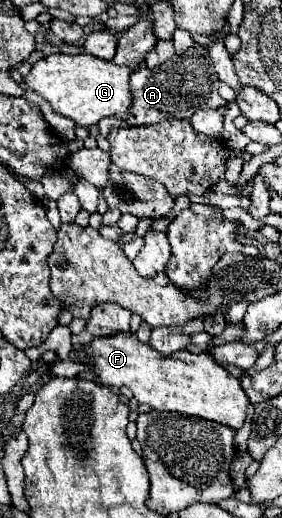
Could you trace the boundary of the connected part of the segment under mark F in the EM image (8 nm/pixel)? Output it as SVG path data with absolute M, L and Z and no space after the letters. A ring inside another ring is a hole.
M118 333L110 337L96 337L86 347L72 349L68 359L90 367L90 371L106 387L128 387L138 403L150 405L154 411L176 411L204 417L232 429L240 429L244 423L248 397L242 391L240 381L208 353L190 353L184 349L174 355L160 355L150 345L140 343L134 333Z

